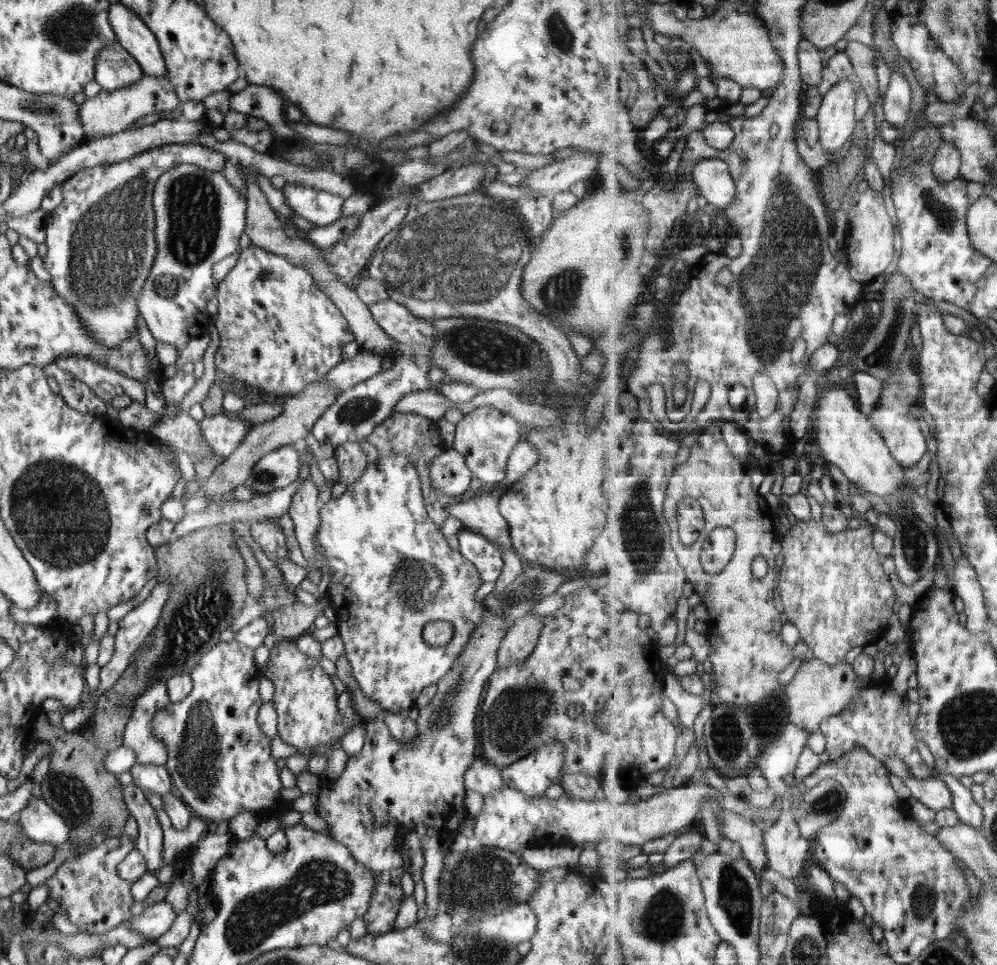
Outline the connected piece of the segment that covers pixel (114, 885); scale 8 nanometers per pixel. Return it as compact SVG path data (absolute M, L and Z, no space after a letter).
M122 834L117 838L117 841L98 842L95 846L87 848L82 854L62 862L56 872L44 882L44 885L50 890L48 898L57 900L60 906L66 909L70 922L75 924L80 930L88 933L104 934L116 928L118 924L127 922L128 918L132 916L130 908L132 908L135 900L130 890L132 882L122 880L118 876L118 865L134 849L132 839L128 835Z

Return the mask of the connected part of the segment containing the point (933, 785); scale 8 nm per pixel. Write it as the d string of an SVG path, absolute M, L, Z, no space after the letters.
M914 775L914 778L908 776L904 782L912 790L913 796L920 798L933 810L955 809L956 800L952 788L940 776L923 779Z

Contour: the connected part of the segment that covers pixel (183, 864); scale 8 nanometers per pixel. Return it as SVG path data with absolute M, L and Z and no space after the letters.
M190 847L180 852L173 858L174 875L172 875L172 885L168 888L164 900L174 907L176 914L180 915L185 912L188 906L187 896L197 887L192 883L192 875L190 874L190 858L188 857Z

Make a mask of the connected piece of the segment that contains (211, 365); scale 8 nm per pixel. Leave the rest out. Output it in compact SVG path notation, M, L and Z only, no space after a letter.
M211 323L208 328L211 341L202 357L204 363L204 374L201 378L194 381L194 386L188 393L186 393L182 402L179 403L182 411L189 411L190 407L196 403L201 404L201 402L205 400L210 387L214 384L214 381L217 378L215 371L215 353L220 347L220 334L217 333L218 330L216 330Z

